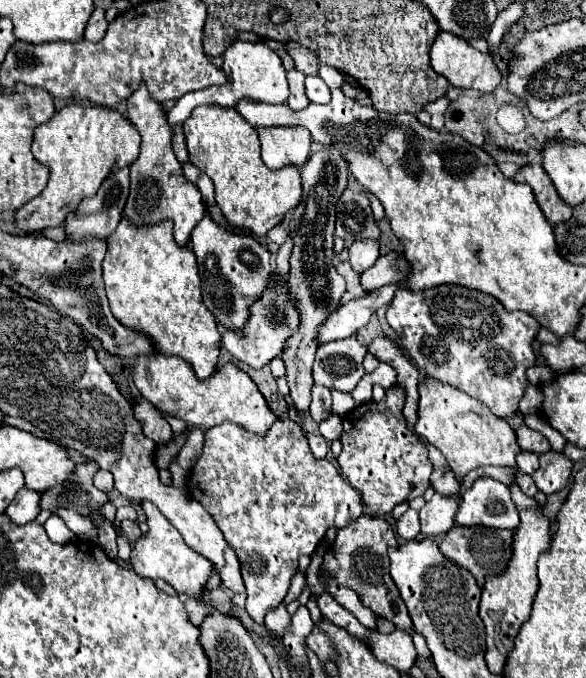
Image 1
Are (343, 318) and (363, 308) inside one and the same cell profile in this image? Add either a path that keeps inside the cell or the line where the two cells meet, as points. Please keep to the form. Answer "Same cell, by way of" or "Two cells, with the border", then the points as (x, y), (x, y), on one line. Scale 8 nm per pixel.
Same cell, by way of (353, 311)

